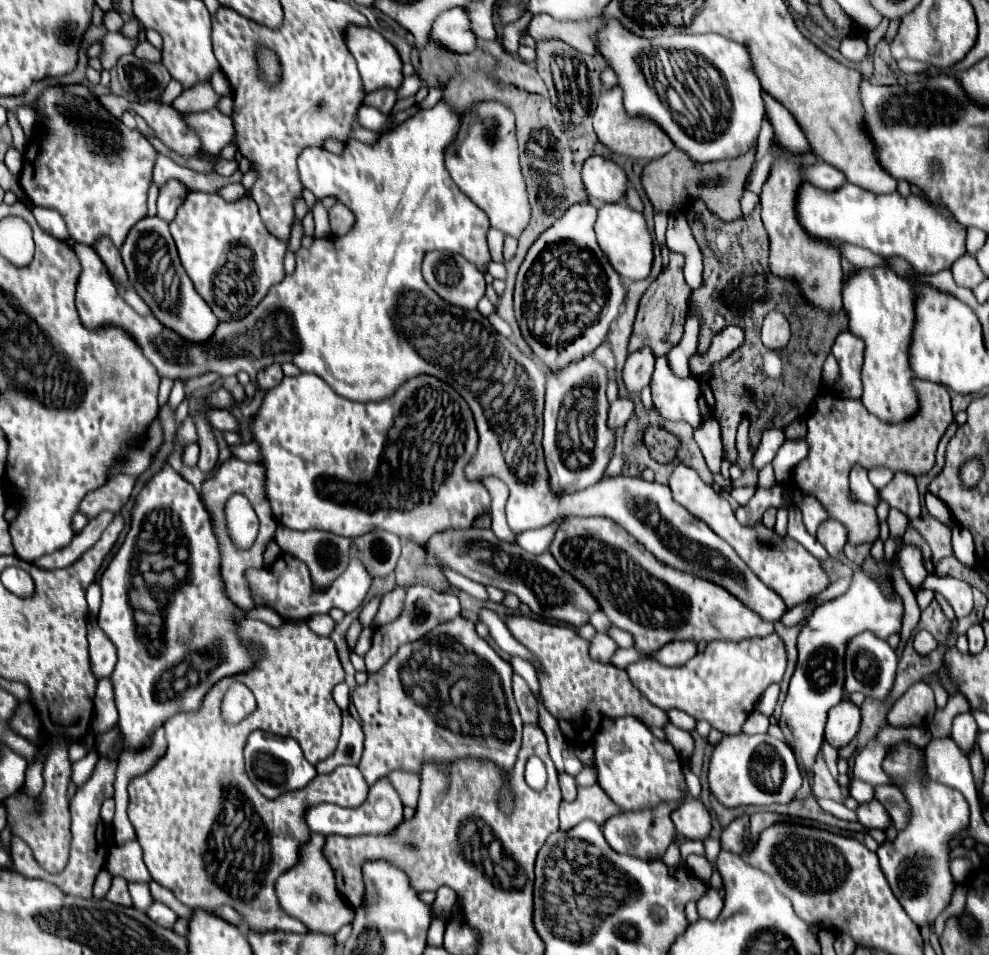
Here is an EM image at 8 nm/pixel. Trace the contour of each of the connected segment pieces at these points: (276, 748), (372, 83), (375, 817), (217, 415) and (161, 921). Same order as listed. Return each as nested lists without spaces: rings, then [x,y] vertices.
[[[257,730],[247,738],[243,754],[245,754],[245,770],[247,770],[249,780],[269,800],[273,800],[285,792],[305,788],[317,776],[315,766],[305,760],[297,740],[293,740],[293,738],[281,738],[281,736],[273,736],[269,732]]]
[[[349,26],[345,32],[347,46],[357,60],[365,92],[381,88],[399,90],[403,84],[401,58],[397,50],[373,28]]]
[[[387,778],[377,780],[367,794],[367,800],[357,808],[337,808],[333,804],[319,804],[307,812],[307,824],[313,832],[323,836],[359,836],[359,834],[389,834],[403,822],[403,804]]]
[[[211,410],[207,412],[207,418],[211,426],[217,430],[231,430],[231,432],[237,430],[237,420],[229,410]]]
[[[153,902],[151,904],[151,908],[145,912],[155,924],[159,924],[159,926],[163,926],[163,928],[173,928],[173,924],[175,924],[175,920],[177,920],[177,916],[175,916],[175,912],[173,910],[169,910],[165,904],[161,904],[161,902]]]

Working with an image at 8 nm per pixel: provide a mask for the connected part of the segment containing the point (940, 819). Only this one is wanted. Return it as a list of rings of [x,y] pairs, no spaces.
[[[909,742],[895,744],[891,754],[885,758],[883,768],[889,772],[889,776],[893,776],[903,784],[901,792],[911,804],[913,816],[907,830],[899,832],[895,842],[885,842],[877,850],[881,870],[895,898],[901,902],[901,906],[917,926],[933,924],[935,918],[949,906],[951,894],[955,890],[955,880],[949,872],[947,844],[957,832],[969,826],[969,804],[963,798],[963,794],[939,782],[931,780],[921,782],[919,780],[921,762],[923,762],[923,750]]]

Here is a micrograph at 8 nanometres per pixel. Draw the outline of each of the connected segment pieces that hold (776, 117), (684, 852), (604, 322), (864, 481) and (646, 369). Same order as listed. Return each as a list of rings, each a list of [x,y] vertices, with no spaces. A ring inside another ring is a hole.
[[[763,92],[763,100],[765,100],[765,110],[769,116],[769,122],[773,124],[773,130],[775,130],[775,144],[779,144],[781,148],[785,148],[787,152],[793,152],[793,154],[811,152],[811,146],[809,146],[803,130],[793,120],[793,116],[787,112],[787,108],[783,104],[779,104],[777,100],[769,98],[769,94],[765,94],[765,92]]]
[[[685,840],[681,844],[681,858],[686,860],[690,854],[701,854],[705,856],[704,844],[702,841]]]
[[[589,202],[573,204],[551,228],[547,228],[535,244],[529,248],[515,284],[515,316],[521,332],[531,346],[537,360],[557,370],[581,356],[591,354],[599,344],[605,342],[611,322],[619,316],[619,308],[625,302],[625,286],[619,274],[609,264],[607,256],[597,244],[593,224],[597,220],[597,208]]]
[[[857,467],[857,469],[852,469],[851,471],[851,490],[855,492],[855,496],[865,502],[865,504],[871,504],[875,506],[879,496],[877,496],[877,490],[873,488],[873,484],[869,482],[867,478],[867,470],[862,467]]]
[[[641,348],[629,354],[623,368],[623,382],[629,392],[641,392],[649,382],[655,368],[655,354],[651,348]]]

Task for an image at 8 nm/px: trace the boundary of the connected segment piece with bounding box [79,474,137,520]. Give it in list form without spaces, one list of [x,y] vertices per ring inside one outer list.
[[[119,474],[113,480],[107,480],[105,486],[89,492],[89,496],[81,500],[79,512],[85,514],[89,520],[93,520],[103,510],[119,514],[125,502],[129,500],[135,482],[137,482],[137,476],[131,476],[131,474]]]

